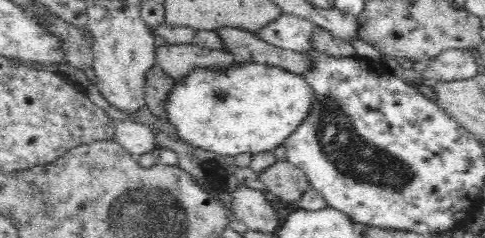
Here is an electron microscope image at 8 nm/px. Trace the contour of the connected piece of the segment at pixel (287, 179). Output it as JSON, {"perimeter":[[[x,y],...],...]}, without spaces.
{"perimeter":[[[287,161],[273,163],[271,167],[267,167],[265,171],[259,173],[259,179],[261,179],[261,183],[265,183],[267,191],[271,191],[283,203],[299,201],[303,191],[311,185],[307,181],[305,173]]]}

